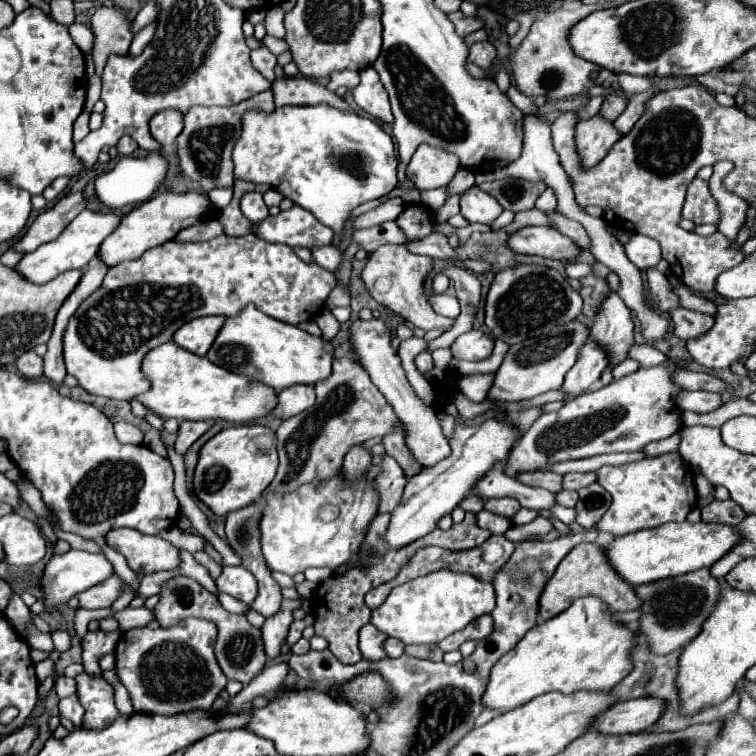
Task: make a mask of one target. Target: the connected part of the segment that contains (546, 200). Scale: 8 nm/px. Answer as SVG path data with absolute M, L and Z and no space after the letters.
M545 189L545 191L543 191L543 195L537 199L535 207L537 207L539 211L553 211L553 209L557 207L557 199L555 199L553 189Z

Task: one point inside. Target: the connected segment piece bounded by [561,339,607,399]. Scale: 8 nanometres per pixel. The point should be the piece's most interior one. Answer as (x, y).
(592, 361)

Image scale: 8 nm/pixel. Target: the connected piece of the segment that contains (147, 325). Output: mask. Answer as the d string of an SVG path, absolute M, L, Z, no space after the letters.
M253 233L243 235L243 237L219 235L219 237L211 239L211 241L201 241L201 243L177 243L177 241L167 241L167 243L159 245L159 247L147 249L139 259L123 261L123 263L119 263L119 265L115 265L115 267L109 269L109 273L107 273L103 285L101 285L91 297L87 297L87 299L79 305L79 309L75 311L75 315L69 319L69 325L67 325L65 335L63 335L63 339L65 339L65 353L63 353L63 359L65 359L67 371L69 371L71 375L75 375L75 379L79 381L79 385L81 385L87 393L99 395L99 397L107 397L107 399L131 401L131 399L135 399L137 395L141 395L141 393L145 393L147 389L151 389L151 383L147 381L147 377L143 377L143 371L141 371L143 357L145 357L151 349L155 349L155 347L159 347L159 345L171 341L173 333L175 333L181 325L189 323L191 319L197 319L197 317L203 317L203 315L225 315L225 317L233 317L233 315L237 315L245 305L253 303L259 311L263 311L263 313L267 313L267 315L271 315L271 317L275 317L275 319L279 319L279 321L285 321L285 323L289 323L289 325L299 325L301 321L309 321L311 317L319 315L319 311L321 311L323 305L325 305L325 299L329 297L329 293L333 291L335 285L337 285L335 275L331 275L327 269L319 267L317 263L307 265L307 263L303 263L303 261L293 253L291 247L281 245L281 243L267 243L267 241L263 241L263 239L257 239Z

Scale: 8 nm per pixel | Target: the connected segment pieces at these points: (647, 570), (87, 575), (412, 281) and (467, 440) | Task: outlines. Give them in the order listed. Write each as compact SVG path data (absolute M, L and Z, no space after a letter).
M663 523L655 529L635 531L631 535L623 535L607 543L607 559L615 567L615 571L633 585L653 583L667 577L685 575L703 567L711 567L715 561L727 555L737 543L741 535L737 527L727 527L723 523Z
M71 549L71 553L53 555L51 561L45 567L43 581L41 581L43 591L45 591L45 607L53 609L55 605L65 605L73 595L77 595L79 591L89 589L89 587L105 581L107 577L111 577L111 573L115 573L115 569L105 559L103 553L89 553L89 551Z
M383 245L371 253L371 259L363 271L363 281L365 281L367 291L371 293L371 297L377 303L381 303L383 307L389 307L391 311L395 311L403 319L411 321L417 329L423 329L423 331L443 329L443 331L447 331L447 329L451 329L455 319L437 315L431 309L427 295L423 293L423 281L425 281L425 275L431 271L431 267L433 267L431 257L413 255L403 245Z
M446 401L438 408L456 419L455 433L451 437L453 453L451 453L451 457L439 461L437 465L425 467L419 475L411 477L407 481L401 505L391 513L391 523L389 523L389 529L385 533L387 543L391 547L395 547L395 549L399 549L399 547L403 547L403 545L431 533L437 527L437 521L445 513L451 513L459 505L459 501L469 495L475 481L483 473L493 469L493 465L497 461L503 461L507 457L507 453L511 451L511 447L515 445L515 441L517 441L517 431L513 427L513 423L507 425L505 421L489 419L489 421L485 421L481 425L463 427L463 424L458 421L458 410L451 401Z

